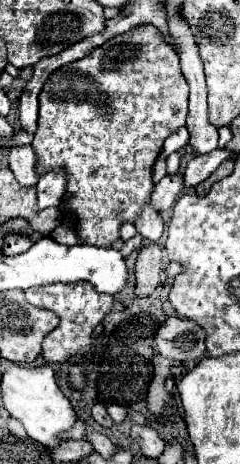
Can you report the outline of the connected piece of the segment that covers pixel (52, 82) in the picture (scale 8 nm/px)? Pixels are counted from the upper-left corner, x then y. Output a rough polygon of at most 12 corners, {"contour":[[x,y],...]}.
{"contour":[[149,24],[39,96],[39,178],[63,170],[81,244],[109,248],[185,126],[177,54]]}

